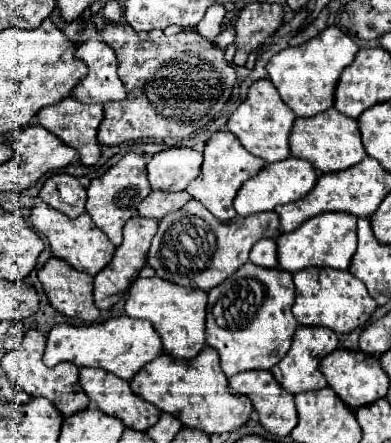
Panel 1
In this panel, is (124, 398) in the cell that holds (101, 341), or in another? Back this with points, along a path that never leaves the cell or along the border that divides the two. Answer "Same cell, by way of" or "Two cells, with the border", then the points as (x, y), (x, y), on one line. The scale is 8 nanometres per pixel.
Two cells, with the border (79, 368), (100, 368), (104, 371), (110, 372), (111, 374), (118, 375), (119, 378), (126, 379), (126, 381), (130, 382)

